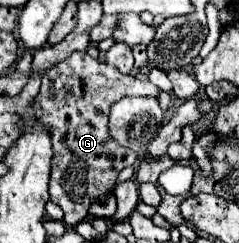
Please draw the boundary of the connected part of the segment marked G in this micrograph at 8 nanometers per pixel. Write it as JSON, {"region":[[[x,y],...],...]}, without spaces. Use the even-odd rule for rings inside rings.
{"region":[[[74,52],[66,60],[52,66],[42,76],[42,88],[38,92],[38,102],[42,112],[42,122],[52,130],[52,172],[50,172],[50,200],[58,204],[64,212],[64,224],[76,226],[86,220],[88,206],[96,198],[106,198],[116,188],[116,176],[122,168],[134,166],[136,152],[118,146],[106,130],[106,118],[110,106],[124,96],[154,96],[158,98],[158,88],[150,82],[142,82],[130,74],[118,72],[114,66],[92,58],[88,52]],[[58,80],[66,80],[72,96],[68,100],[58,100]]]}

